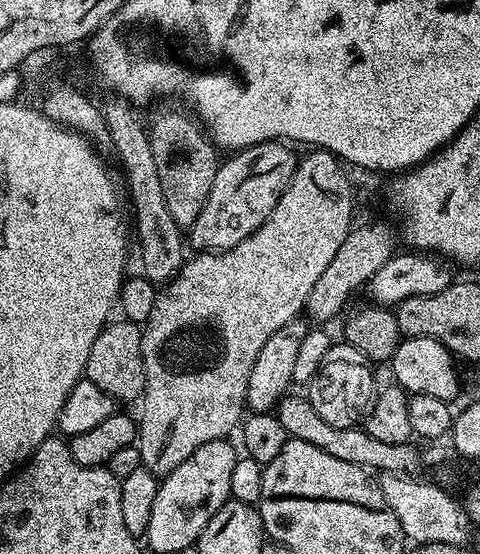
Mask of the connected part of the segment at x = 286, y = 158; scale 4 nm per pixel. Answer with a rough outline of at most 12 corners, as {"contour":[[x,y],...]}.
{"contour":[[284,142],[219,165],[190,227],[197,253],[230,250],[270,218],[296,172]]}

